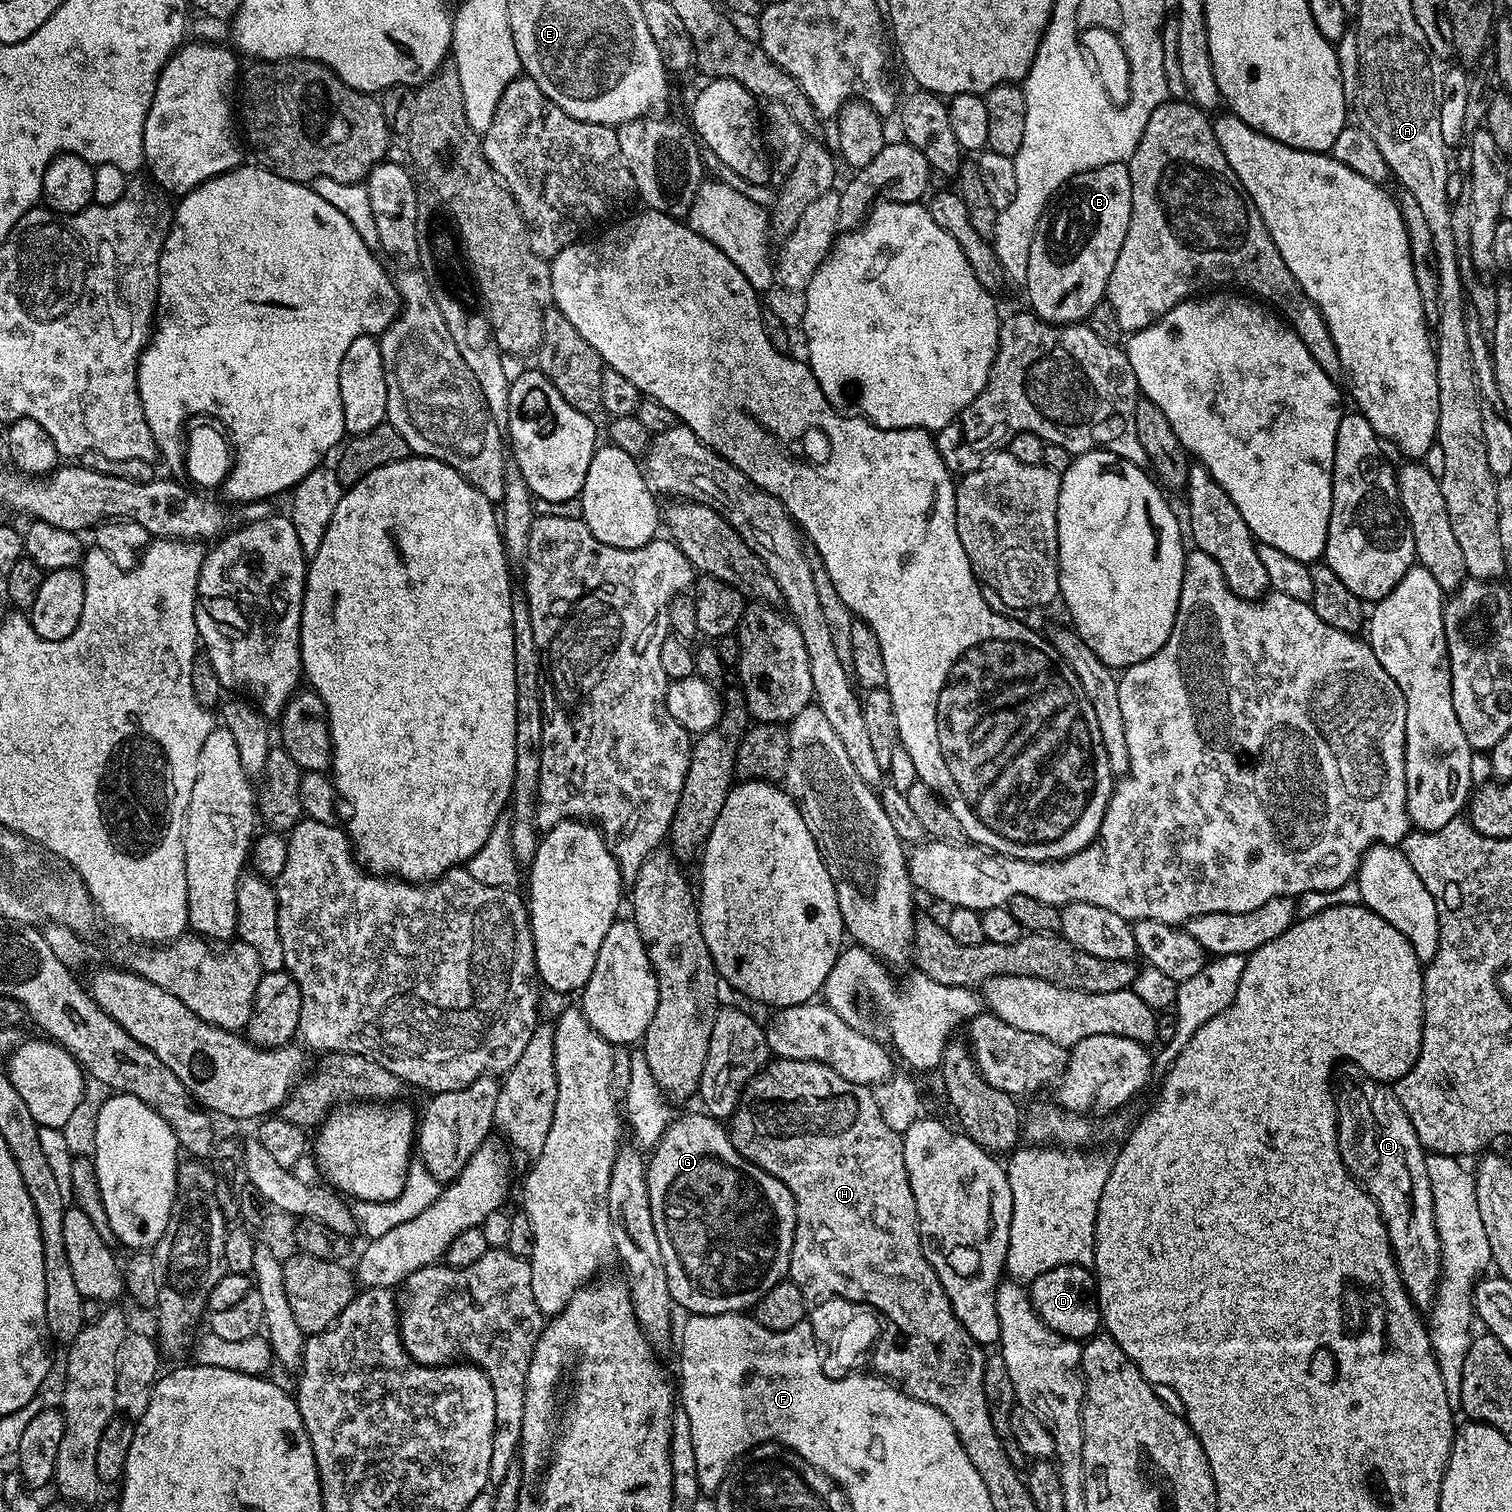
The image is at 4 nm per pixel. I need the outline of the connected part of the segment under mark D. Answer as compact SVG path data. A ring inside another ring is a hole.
M1067 1264L1046 1270L1046 1274L1038 1274L1038 1278L1032 1281L1030 1295L1032 1307L1042 1318L1042 1322L1046 1322L1046 1326L1050 1326L1058 1334L1069 1336L1077 1342L1097 1335L1102 1321L1094 1291L1094 1276L1089 1269L1079 1268L1077 1264Z

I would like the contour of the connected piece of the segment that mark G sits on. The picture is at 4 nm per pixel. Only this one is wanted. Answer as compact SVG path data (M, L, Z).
M697 1110L689 1116L680 1116L671 1121L664 1129L655 1148L651 1149L646 1160L648 1173L646 1174L646 1186L648 1187L648 1198L650 1214L654 1222L654 1234L658 1234L658 1250L662 1250L662 1262L666 1266L666 1282L672 1295L673 1305L685 1308L685 1313L697 1316L720 1316L723 1312L733 1314L743 1313L751 1309L757 1301L769 1292L779 1280L785 1279L788 1274L788 1263L790 1262L790 1250L794 1242L794 1230L796 1229L796 1207L790 1190L778 1178L766 1174L758 1166L754 1166L732 1145L729 1129L715 1116L705 1114Z

